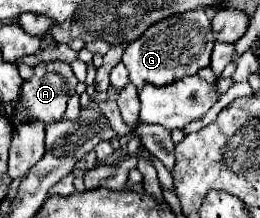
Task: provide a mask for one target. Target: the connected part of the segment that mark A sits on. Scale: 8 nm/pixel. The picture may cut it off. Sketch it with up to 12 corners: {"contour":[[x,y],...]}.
{"contour":[[63,61],[39,63],[17,105],[25,121],[61,121],[77,77]]}

